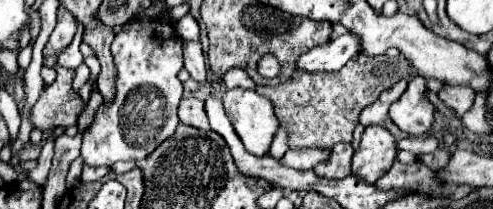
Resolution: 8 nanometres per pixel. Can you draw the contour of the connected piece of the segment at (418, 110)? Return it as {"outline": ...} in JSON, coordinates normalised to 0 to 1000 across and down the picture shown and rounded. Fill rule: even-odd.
{"outline":[[[840,364],[828,392],[824,440],[807,488],[795,498],[795,574],[832,651],[864,641],[880,593],[880,498],[864,469],[868,411],[856,364]]]}

